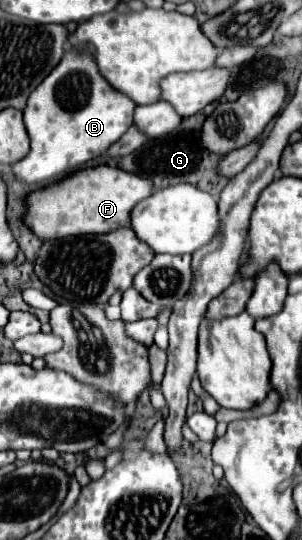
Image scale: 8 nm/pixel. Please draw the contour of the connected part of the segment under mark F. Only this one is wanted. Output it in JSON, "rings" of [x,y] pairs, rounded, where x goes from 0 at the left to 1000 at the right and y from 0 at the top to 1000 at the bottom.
{"rings":[[[368,307],[281,311],[195,341],[96,359],[83,415],[142,444],[262,433],[361,433],[407,419],[434,419],[434,385],[500,359],[507,333],[487,326]]]}

